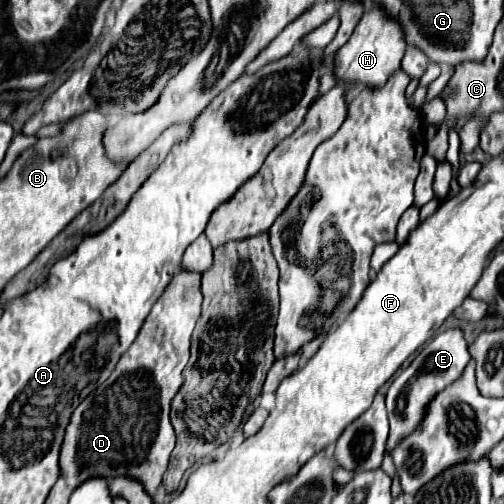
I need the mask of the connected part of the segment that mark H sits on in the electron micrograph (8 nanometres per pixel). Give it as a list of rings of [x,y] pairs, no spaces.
[[[368,3],[350,41],[336,55],[336,75],[346,85],[366,83],[370,87],[382,87],[388,81],[388,77],[400,69],[404,51],[406,41],[402,25],[396,19],[392,19],[392,15],[386,15],[382,7],[374,7],[374,3]]]

